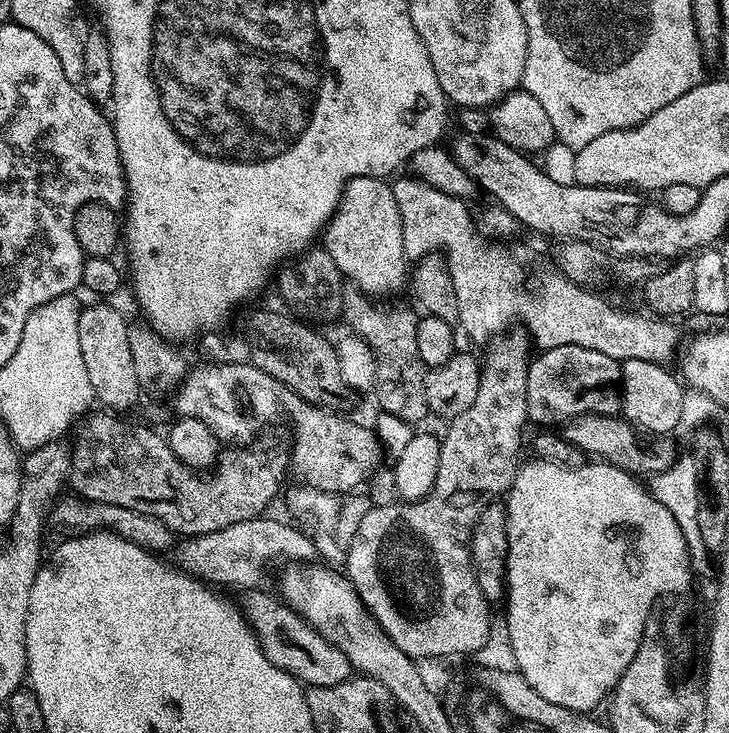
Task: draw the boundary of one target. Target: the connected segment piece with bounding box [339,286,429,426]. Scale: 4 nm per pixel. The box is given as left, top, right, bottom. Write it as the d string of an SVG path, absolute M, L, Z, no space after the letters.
M355 286L345 287L340 293L339 315L349 324L351 331L370 346L376 367L374 397L380 403L379 411L388 413L402 422L416 426L423 416L429 415L426 402L425 366L418 355L418 312L415 307L392 304L388 298L373 298Z

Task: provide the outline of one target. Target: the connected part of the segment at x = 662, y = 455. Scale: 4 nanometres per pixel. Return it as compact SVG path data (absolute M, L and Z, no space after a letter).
M587 414L575 416L573 420L563 425L562 435L565 440L574 448L580 449L581 453L590 455L592 458L599 458L603 463L613 464L624 472L631 472L636 478L642 477L643 472L655 474L664 472L671 464L676 463L678 451L671 444L669 437L664 434L645 434L637 430L627 420L619 415L597 416Z

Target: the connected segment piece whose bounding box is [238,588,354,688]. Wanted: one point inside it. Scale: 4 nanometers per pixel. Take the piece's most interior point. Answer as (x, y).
(293, 645)

